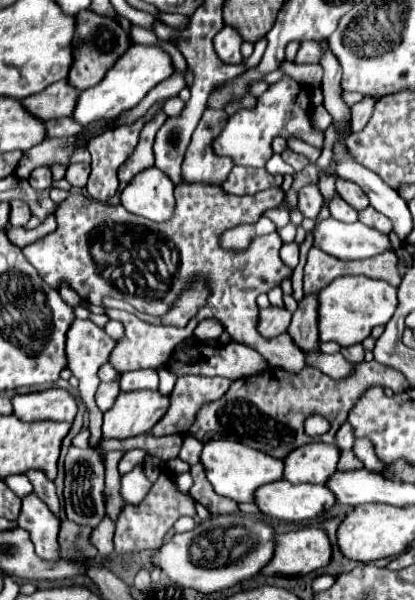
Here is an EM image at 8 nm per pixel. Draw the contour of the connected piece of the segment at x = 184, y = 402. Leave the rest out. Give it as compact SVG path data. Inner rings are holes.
M183 375L171 393L171 407L163 419L151 429L151 435L173 435L185 433L195 423L197 411L211 401L223 397L231 379L203 377L203 375Z

